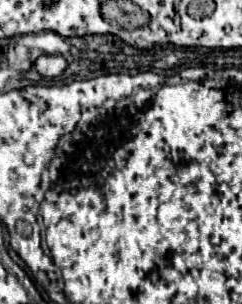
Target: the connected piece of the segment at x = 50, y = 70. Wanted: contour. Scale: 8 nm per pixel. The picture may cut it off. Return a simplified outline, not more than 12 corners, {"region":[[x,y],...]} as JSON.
{"region":[[43,54],[35,68],[43,78],[57,78],[67,68],[61,54]]}

